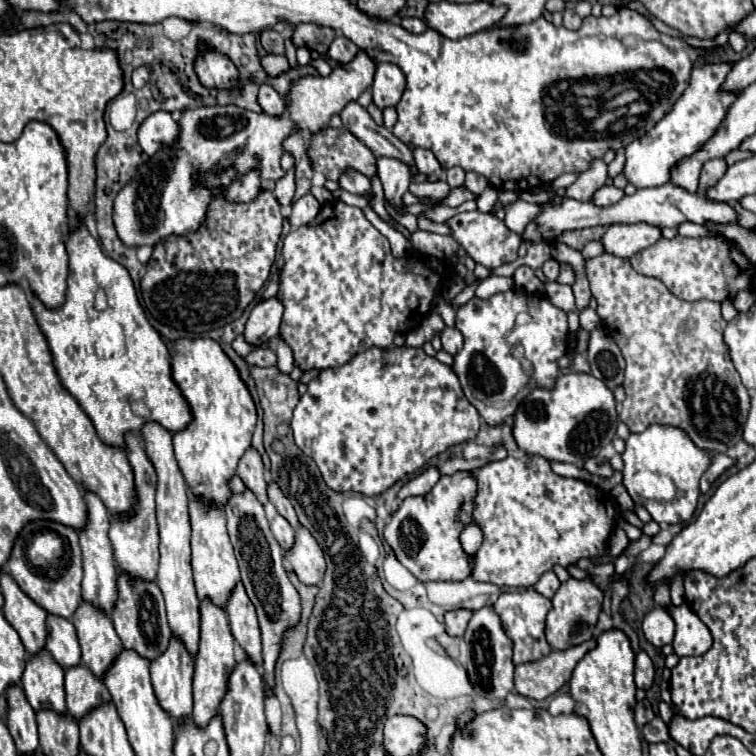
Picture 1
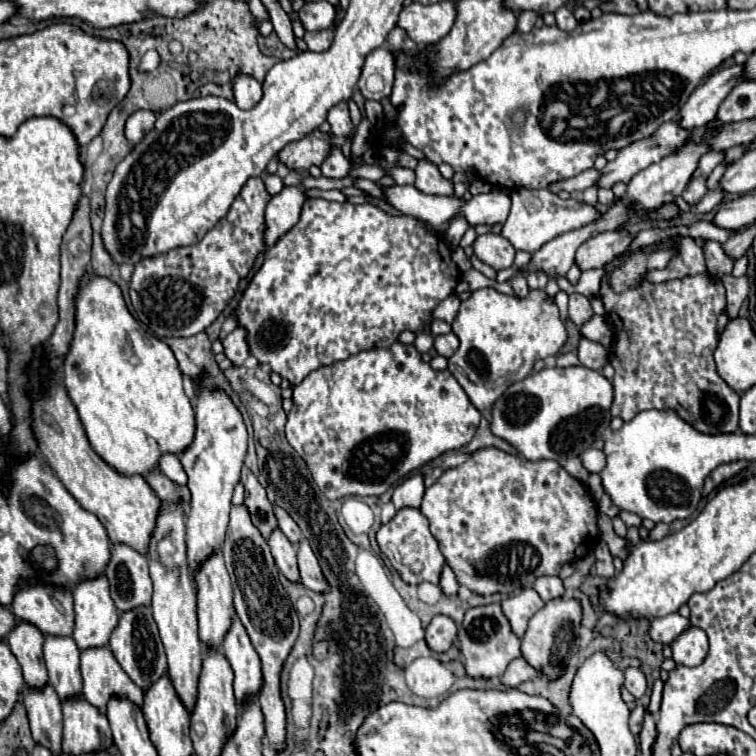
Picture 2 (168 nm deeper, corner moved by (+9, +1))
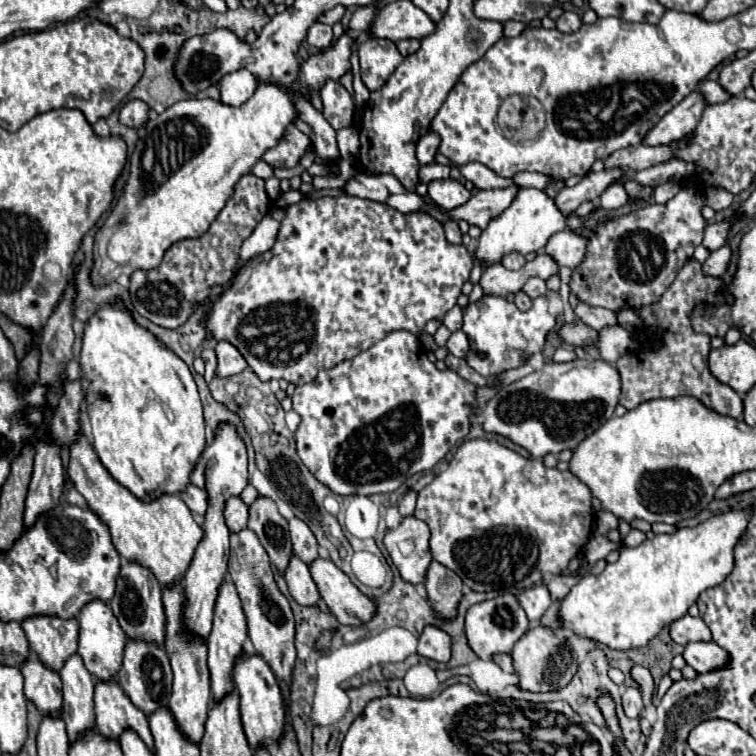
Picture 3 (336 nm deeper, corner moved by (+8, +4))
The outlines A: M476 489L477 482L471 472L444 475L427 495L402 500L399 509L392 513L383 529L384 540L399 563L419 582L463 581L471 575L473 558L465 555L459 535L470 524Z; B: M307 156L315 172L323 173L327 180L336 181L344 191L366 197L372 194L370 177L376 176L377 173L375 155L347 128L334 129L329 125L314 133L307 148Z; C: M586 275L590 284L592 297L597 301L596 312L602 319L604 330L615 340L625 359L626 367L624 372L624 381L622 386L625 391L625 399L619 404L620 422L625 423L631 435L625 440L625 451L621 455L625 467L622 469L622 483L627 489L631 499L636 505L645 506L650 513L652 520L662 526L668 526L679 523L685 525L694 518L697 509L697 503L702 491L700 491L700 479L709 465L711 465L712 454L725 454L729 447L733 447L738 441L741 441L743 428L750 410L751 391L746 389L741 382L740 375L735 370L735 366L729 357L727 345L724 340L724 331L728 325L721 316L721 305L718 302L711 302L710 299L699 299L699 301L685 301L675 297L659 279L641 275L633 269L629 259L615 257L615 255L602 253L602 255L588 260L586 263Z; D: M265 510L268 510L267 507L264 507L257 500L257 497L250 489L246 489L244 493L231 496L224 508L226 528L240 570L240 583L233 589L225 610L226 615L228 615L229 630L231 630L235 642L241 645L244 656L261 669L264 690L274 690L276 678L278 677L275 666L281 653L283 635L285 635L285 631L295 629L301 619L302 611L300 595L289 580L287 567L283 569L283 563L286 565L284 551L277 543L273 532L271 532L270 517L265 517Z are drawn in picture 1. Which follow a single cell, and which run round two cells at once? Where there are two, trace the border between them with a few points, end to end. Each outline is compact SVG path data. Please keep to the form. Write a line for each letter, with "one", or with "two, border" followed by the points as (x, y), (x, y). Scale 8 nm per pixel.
A: one
B: two, border (369, 178), (356, 169), (346, 169), (339, 175), (337, 181)
C: two, border (631, 433), (640, 432), (652, 423), (679, 426), (697, 446), (706, 450), (710, 455)
D: two, border (240, 582), (246, 596), (254, 607), (260, 630), (261, 668)

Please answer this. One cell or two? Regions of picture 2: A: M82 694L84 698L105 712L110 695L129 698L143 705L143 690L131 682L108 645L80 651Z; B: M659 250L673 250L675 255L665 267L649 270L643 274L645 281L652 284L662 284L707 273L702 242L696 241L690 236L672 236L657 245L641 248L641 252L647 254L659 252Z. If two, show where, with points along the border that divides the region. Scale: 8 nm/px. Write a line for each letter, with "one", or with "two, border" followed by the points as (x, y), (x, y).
A: one
B: one

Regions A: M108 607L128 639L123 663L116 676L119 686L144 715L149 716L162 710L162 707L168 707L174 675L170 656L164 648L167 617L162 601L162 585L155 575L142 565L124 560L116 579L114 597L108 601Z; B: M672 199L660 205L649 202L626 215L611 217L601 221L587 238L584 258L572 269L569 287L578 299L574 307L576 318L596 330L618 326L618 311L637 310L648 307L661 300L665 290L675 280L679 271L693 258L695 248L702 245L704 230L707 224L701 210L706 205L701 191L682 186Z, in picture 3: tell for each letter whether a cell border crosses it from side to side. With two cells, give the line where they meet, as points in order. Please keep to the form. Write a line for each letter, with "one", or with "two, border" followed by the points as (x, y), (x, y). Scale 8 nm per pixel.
A: two, border (128, 640), (143, 640), (163, 646)
B: two, border (578, 302), (581, 301), (591, 306), (602, 306), (617, 312)

